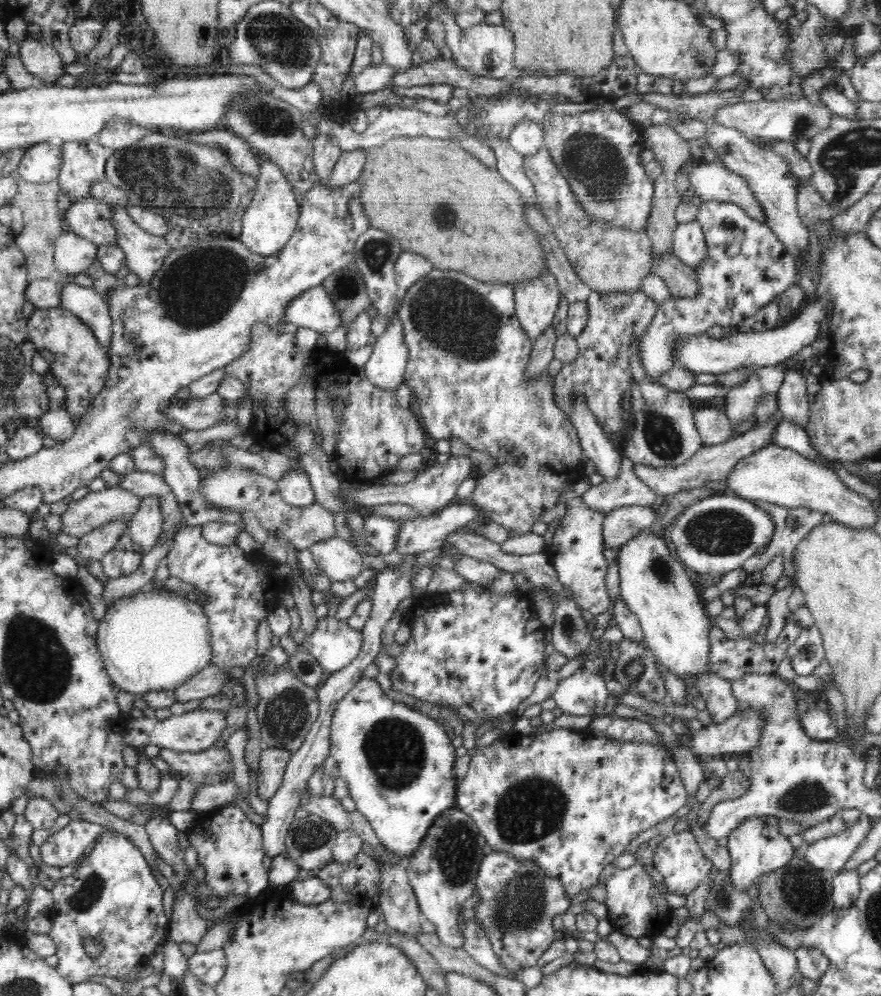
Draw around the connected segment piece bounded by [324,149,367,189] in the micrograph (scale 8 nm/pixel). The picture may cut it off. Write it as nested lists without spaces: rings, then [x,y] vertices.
[[[367,149],[343,152],[338,158],[328,182],[324,185],[330,187],[330,189],[335,189],[347,185],[349,182],[358,181],[362,170],[364,170],[364,164],[366,164],[366,152]]]

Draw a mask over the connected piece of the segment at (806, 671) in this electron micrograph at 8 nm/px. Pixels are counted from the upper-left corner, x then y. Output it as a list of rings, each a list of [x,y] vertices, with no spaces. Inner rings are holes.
[[[815,626],[804,628],[787,650],[787,657],[797,675],[810,676],[825,658],[820,631]]]

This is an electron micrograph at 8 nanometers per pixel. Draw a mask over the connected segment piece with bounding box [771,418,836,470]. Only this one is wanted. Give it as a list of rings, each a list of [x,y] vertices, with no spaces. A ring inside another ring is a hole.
[[[781,418],[777,424],[771,438],[771,444],[795,450],[806,459],[814,461],[819,465],[830,467],[832,470],[835,468],[836,462],[834,460],[823,458],[816,451],[816,447],[810,441],[810,435],[806,433],[804,428],[784,418]]]

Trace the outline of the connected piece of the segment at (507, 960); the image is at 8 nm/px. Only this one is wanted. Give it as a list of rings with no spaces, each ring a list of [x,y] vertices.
[[[495,850],[482,858],[474,894],[481,898],[475,918],[484,927],[496,957],[506,971],[519,976],[525,968],[537,966],[542,954],[555,942],[552,918],[565,913],[572,900],[560,881],[544,874],[537,864]]]

